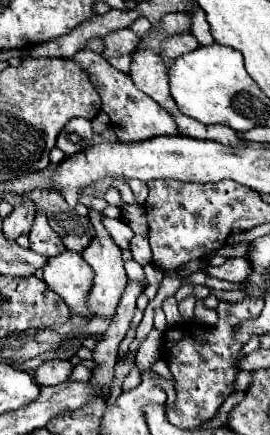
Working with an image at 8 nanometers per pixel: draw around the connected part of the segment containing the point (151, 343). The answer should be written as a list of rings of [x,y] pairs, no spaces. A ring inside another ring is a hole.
[[[154,328],[146,336],[146,340],[138,346],[138,350],[136,350],[136,366],[140,370],[150,368],[156,360],[162,358],[162,340],[164,340],[164,334]]]

